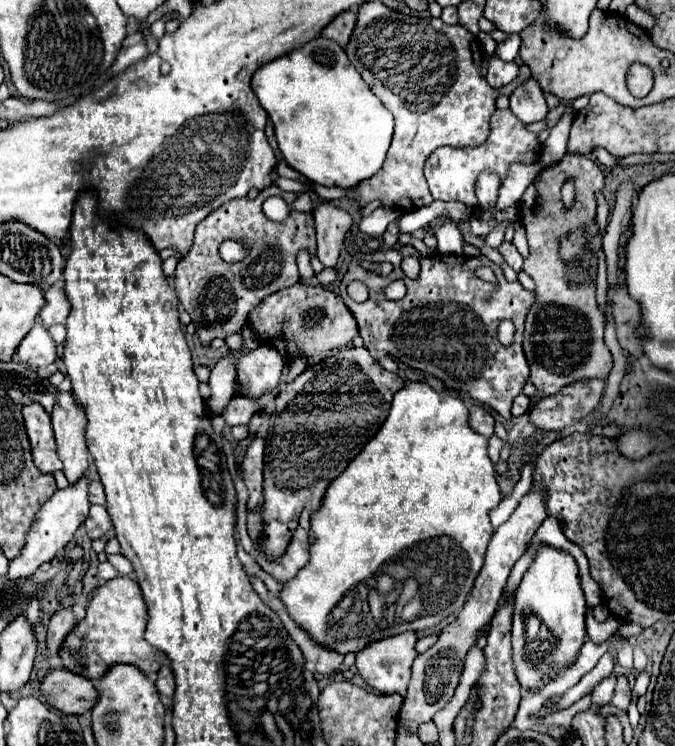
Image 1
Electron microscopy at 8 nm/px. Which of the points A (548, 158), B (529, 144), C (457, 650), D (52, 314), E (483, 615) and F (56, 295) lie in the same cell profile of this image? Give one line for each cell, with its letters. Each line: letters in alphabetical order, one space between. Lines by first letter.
A
B
C E
D F

